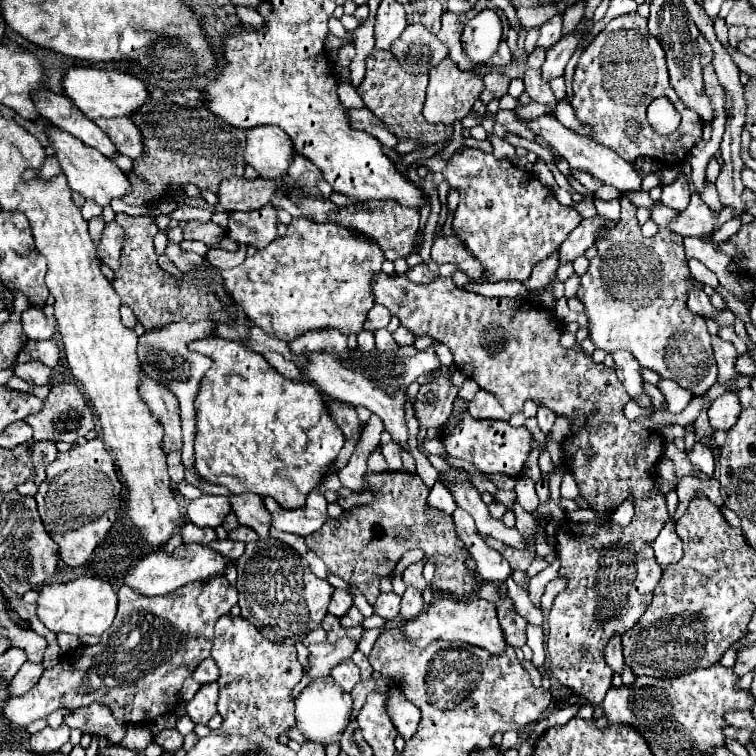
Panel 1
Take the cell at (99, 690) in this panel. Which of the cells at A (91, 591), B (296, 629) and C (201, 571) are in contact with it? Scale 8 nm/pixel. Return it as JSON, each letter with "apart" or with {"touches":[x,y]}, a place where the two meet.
{"A":{"touches":[115,613]},"B":{"touches":[238,594]},"C":{"touches":[170,592]}}

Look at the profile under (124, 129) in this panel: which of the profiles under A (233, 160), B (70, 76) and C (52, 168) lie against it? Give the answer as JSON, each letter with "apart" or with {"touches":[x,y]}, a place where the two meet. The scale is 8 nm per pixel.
{"A":{"touches":[140,137]},"B":{"touches":[110,117]},"C":"apart"}

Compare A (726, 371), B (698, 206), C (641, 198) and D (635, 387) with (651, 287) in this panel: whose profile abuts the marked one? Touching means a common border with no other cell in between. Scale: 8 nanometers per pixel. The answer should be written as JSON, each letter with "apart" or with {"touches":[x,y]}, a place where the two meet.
{"A":{"touches":[714,358]},"B":{"touches":[674,232]},"C":{"touches":[630,200]},"D":{"touches":[631,354]}}

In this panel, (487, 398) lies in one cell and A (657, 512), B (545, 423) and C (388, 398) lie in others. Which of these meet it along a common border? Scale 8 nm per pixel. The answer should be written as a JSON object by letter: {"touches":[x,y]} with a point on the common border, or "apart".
{"A":{"touches":[497,400]},"B":"apart","C":"apart"}

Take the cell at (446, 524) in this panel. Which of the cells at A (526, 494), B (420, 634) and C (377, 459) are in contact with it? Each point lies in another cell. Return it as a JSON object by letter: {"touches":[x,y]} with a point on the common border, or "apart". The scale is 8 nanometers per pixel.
{"A":"apart","B":{"touches":[462,597]},"C":{"touches":[376,471]}}

